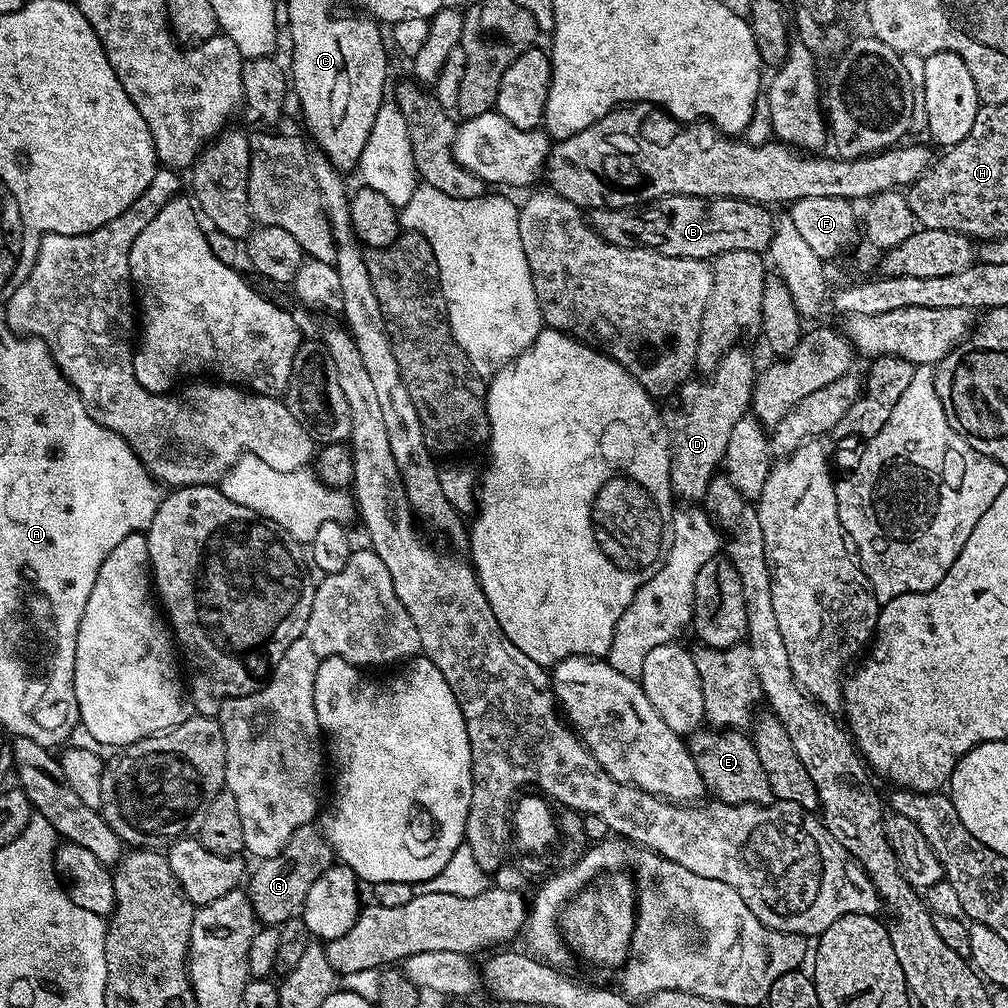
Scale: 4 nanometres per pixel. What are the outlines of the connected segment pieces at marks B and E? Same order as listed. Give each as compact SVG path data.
M670 194L627 210L595 209L588 220L597 235L612 243L652 248L674 258L711 261L730 250L767 253L776 224L773 214L768 212L771 211L763 204L735 200L732 196L708 199Z
M697 730L687 737L688 752L698 766L698 774L704 779L705 789L713 797L730 804L767 804L773 799L772 787L762 762L758 762L758 750L751 739L740 730Z

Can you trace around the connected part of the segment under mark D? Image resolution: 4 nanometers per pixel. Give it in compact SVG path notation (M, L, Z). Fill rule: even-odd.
M743 347L732 348L720 363L713 368L709 378L689 379L678 390L681 400L662 412L664 431L672 450L670 482L673 493L684 500L703 501L712 477L717 475L718 467L724 459L724 451L730 442L734 422L738 422L749 411L752 390L758 375L753 356ZM690 400L722 400L722 404L703 405Z

